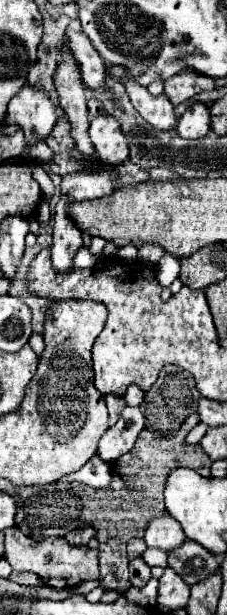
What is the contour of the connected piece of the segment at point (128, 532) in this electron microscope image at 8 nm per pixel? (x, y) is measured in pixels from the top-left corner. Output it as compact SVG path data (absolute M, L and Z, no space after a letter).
M190 415L180 431L172 437L156 437L152 431L142 431L130 453L122 455L122 461L114 461L112 485L108 489L94 489L84 483L52 483L36 487L20 487L16 499L16 525L32 539L64 537L70 529L78 529L80 523L96 527L96 537L100 541L100 587L106 591L126 593L130 589L128 581L128 559L126 543L130 539L142 539L146 525L158 517L164 509L164 487L166 477L172 469L188 467L202 477L210 477L210 457L200 445L186 445L186 433L198 425L198 415Z

